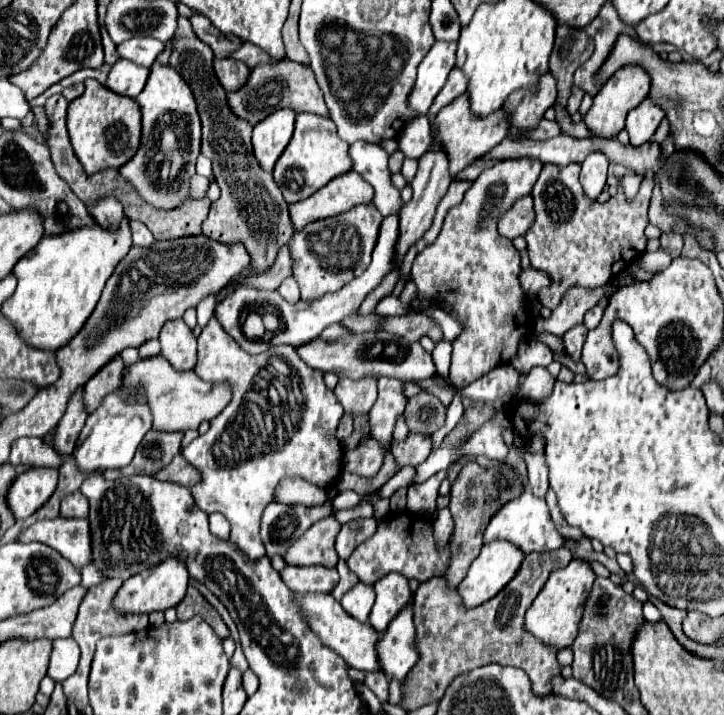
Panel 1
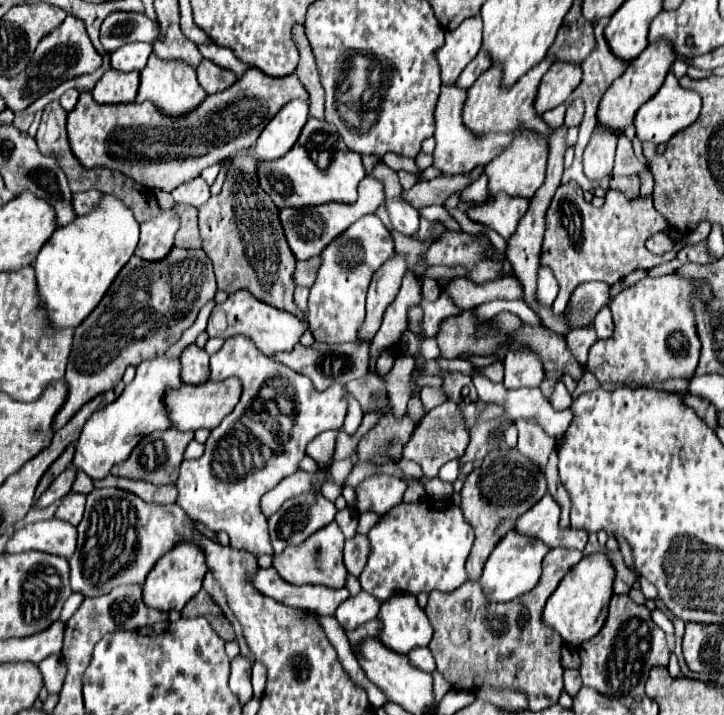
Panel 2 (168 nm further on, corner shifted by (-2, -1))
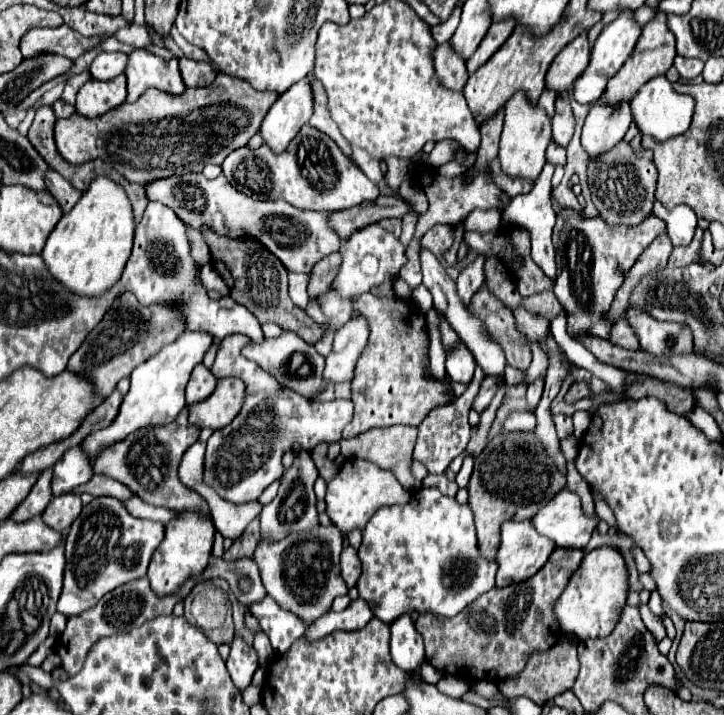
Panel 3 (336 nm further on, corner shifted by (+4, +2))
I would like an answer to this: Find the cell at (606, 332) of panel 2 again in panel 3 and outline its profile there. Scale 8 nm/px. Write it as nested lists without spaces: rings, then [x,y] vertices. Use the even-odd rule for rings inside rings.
[[[620,316],[620,320],[614,324],[614,332],[612,332],[612,342],[616,346],[622,346],[626,350],[640,350],[638,346],[638,336],[632,332],[628,320],[624,316]]]

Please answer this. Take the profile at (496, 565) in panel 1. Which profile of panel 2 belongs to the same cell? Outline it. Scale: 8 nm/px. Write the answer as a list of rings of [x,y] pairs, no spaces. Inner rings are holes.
[[[516,531],[506,533],[494,547],[494,551],[490,553],[482,577],[480,577],[480,587],[482,593],[488,601],[512,601],[516,597],[520,597],[522,593],[530,591],[538,579],[540,579],[540,563],[542,557],[548,553],[548,547],[540,545],[540,541],[532,541],[530,537],[524,537]]]

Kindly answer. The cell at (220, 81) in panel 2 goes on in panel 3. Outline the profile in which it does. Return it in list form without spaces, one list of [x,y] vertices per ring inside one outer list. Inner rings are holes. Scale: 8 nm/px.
[[[180,58],[180,74],[186,84],[186,88],[196,88],[196,86],[206,86],[216,78],[216,72],[210,64],[206,62],[196,62],[190,58]]]

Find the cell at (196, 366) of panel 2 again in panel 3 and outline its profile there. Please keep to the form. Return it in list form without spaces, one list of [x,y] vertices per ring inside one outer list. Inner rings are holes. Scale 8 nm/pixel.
[[[196,366],[186,386],[186,402],[192,406],[206,400],[214,392],[216,384],[218,384],[218,378],[214,378],[210,370],[206,370],[204,366]]]

